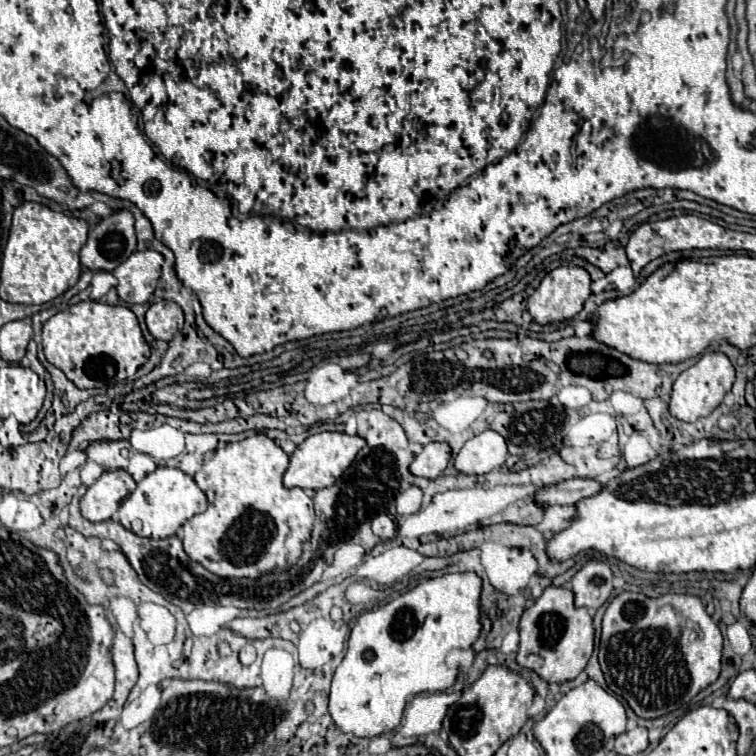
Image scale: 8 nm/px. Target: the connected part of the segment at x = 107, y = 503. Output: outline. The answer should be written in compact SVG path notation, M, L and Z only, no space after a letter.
M124 469L104 471L80 499L80 511L94 523L110 519L118 511L122 499L126 499L134 489L136 481Z

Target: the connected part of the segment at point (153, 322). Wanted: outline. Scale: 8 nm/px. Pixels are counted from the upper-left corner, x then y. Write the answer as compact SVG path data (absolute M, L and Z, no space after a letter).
M156 301L146 311L146 327L156 339L170 341L184 325L182 307L174 301Z

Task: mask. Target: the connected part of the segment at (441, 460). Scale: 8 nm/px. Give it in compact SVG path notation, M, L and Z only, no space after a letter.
M428 443L420 455L414 457L410 471L416 477L436 479L448 465L450 445L448 443Z

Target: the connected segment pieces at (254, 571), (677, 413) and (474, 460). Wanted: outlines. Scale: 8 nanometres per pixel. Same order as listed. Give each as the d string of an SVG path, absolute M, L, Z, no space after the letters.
M264 433L212 451L202 469L194 475L196 485L208 497L208 509L184 523L182 543L190 559L204 565L218 577L260 577L270 571L288 571L302 555L302 545L310 539L316 515L313 500L304 493L304 489L286 489L282 485L282 475L286 469L288 455Z
M720 351L706 353L700 357L698 363L694 363L686 371L682 371L678 375L678 379L674 381L672 395L670 395L670 413L676 419L686 421L686 423L698 421L700 417L710 415L722 403L724 395L732 389L732 383L734 383L734 367L732 367L730 359Z
M486 429L484 433L464 443L460 453L456 455L454 467L460 473L484 475L490 473L494 467L504 465L506 457L508 457L508 447L504 437L500 433L494 433L492 429Z

